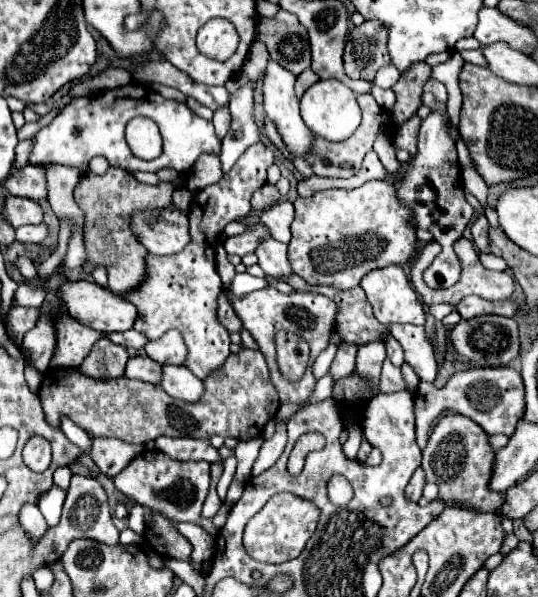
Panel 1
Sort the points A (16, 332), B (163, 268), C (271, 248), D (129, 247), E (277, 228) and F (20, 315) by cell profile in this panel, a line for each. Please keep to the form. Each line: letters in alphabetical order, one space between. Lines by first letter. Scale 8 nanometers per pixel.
A F
B
C
D
E

